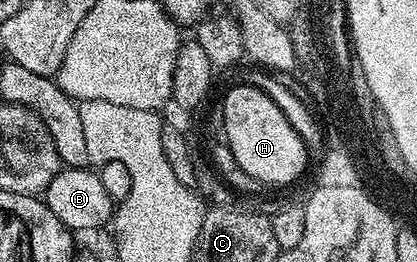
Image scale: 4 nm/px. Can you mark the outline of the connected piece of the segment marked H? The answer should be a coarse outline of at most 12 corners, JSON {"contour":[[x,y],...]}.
{"contour":[[229,86],[223,137],[246,179],[285,186],[303,140],[256,87]]}

